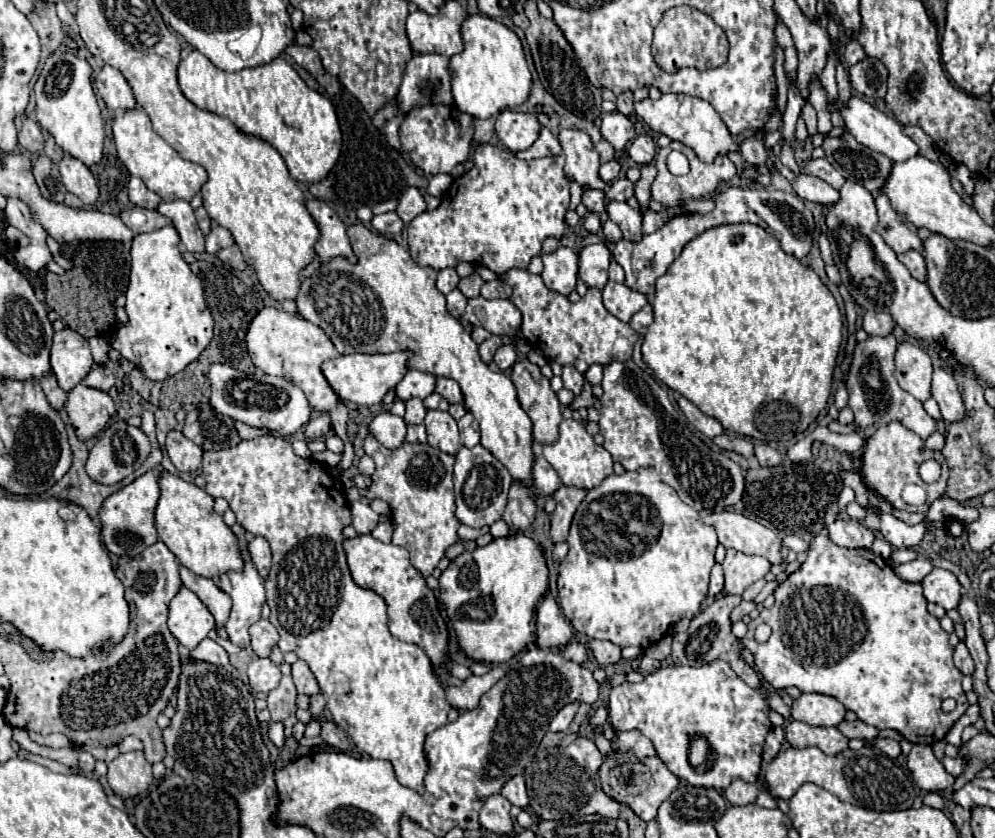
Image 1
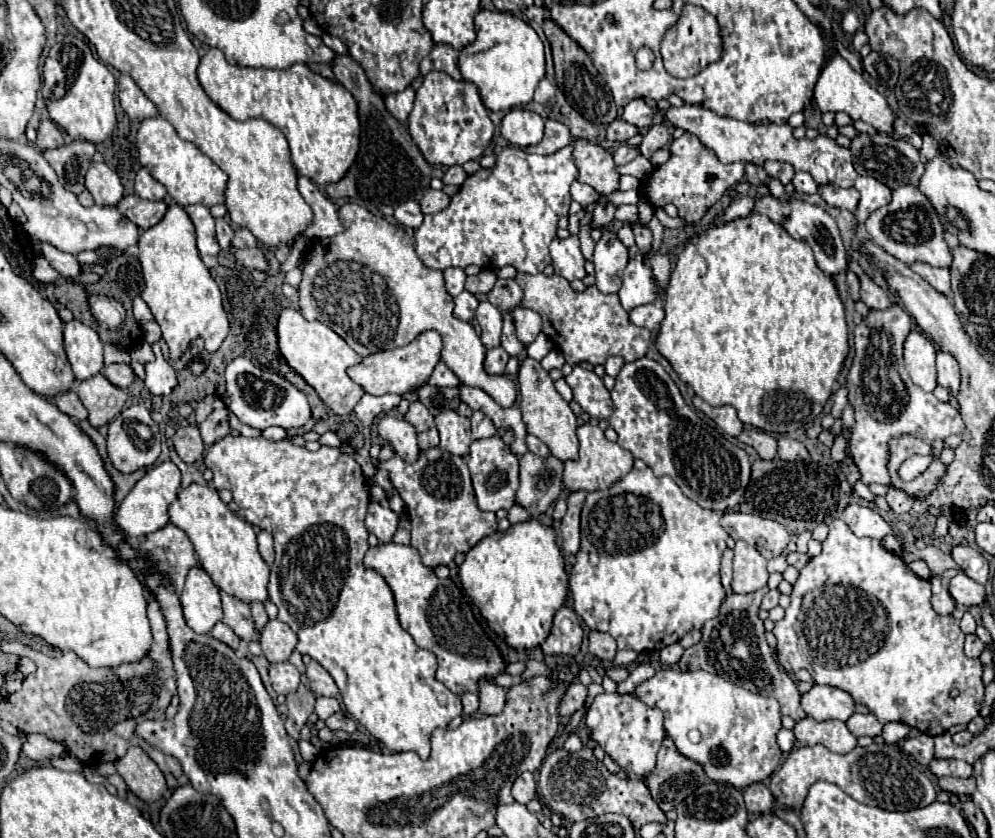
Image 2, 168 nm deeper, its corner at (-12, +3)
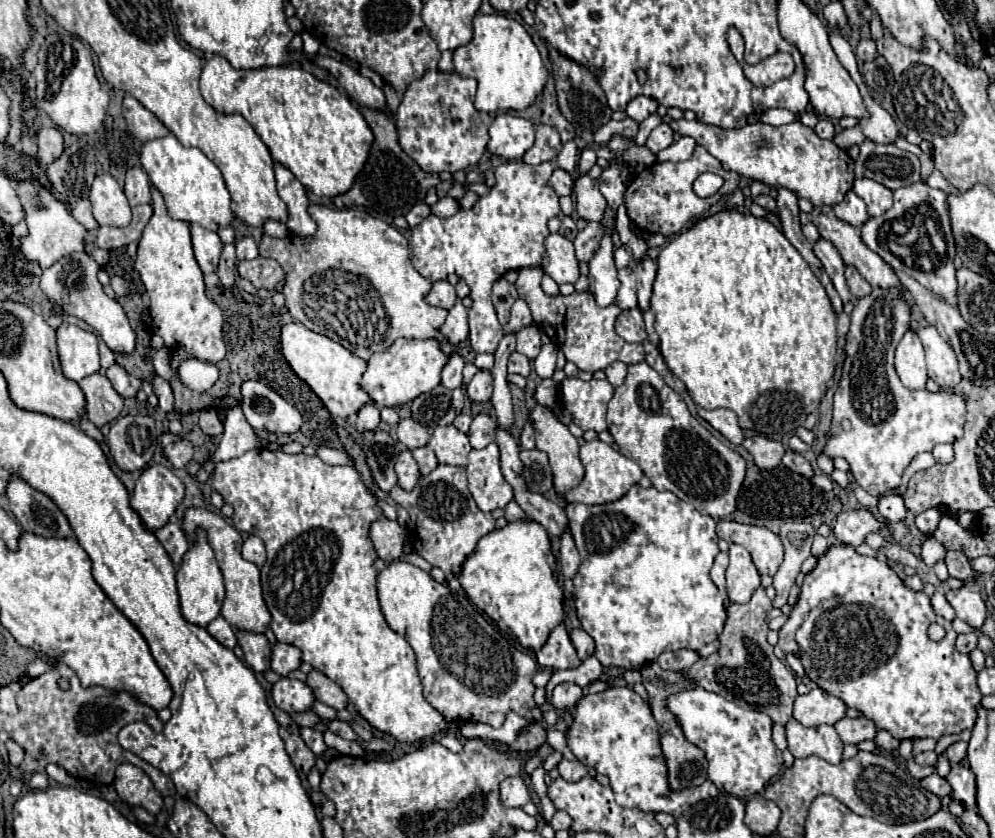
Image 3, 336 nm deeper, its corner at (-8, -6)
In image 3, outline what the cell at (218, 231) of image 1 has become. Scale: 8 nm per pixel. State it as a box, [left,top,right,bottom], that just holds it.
[236,237,258,261]

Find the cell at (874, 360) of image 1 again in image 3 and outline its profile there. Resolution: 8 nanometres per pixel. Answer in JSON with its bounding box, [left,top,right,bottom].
[824,289,966,497]

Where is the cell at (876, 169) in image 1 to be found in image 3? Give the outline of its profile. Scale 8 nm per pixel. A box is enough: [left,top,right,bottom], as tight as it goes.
[854,139,920,191]

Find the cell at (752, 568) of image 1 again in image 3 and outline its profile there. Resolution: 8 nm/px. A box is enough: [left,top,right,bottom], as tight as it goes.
[726,545,760,603]

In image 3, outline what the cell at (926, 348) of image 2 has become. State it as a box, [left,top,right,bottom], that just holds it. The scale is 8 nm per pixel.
[896,331,928,389]

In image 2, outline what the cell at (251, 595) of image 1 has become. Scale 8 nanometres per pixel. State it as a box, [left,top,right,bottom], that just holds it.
[250,602,268,630]

